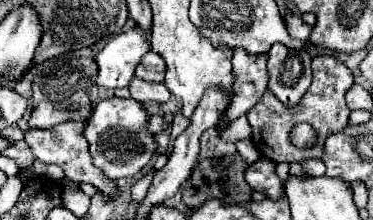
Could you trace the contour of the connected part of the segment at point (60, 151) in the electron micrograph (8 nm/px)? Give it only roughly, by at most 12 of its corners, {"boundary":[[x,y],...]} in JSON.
{"boundary":[[87,120],[49,130],[29,128],[25,142],[43,164],[73,182],[95,186],[105,200],[115,180],[95,168],[83,136]]}

